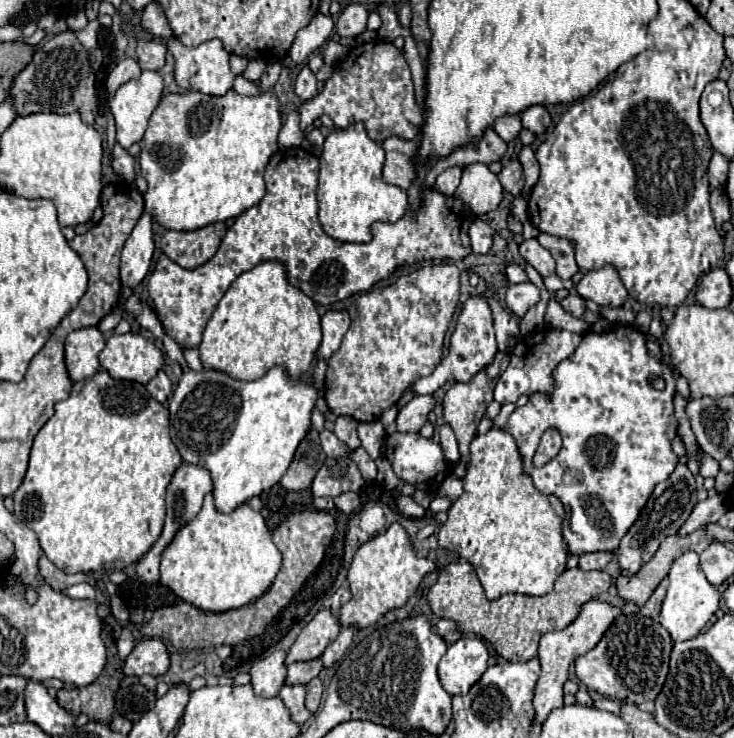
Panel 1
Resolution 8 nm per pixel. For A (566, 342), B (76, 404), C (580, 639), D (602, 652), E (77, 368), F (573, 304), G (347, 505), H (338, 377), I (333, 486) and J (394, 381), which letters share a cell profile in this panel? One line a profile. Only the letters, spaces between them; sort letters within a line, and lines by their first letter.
A
B
C
D
E
F
G
H J
I

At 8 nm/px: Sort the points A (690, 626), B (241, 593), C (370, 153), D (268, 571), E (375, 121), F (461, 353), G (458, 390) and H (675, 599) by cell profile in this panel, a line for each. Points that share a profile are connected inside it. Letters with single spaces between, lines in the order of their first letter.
A H
B D
C
E
F
G

